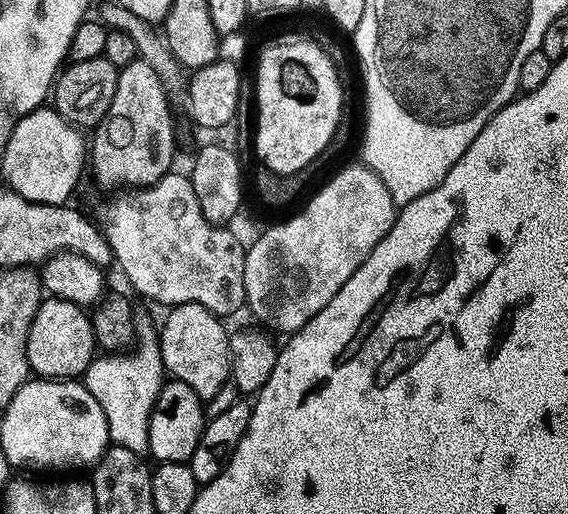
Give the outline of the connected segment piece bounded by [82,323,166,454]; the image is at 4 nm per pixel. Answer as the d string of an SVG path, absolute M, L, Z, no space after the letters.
M141 323L134 344L135 347L123 354L97 355L85 370L82 383L86 390L90 390L90 394L94 394L94 402L102 406L102 414L106 414L109 441L126 446L126 450L144 454L148 450L150 414L166 373L155 327Z

